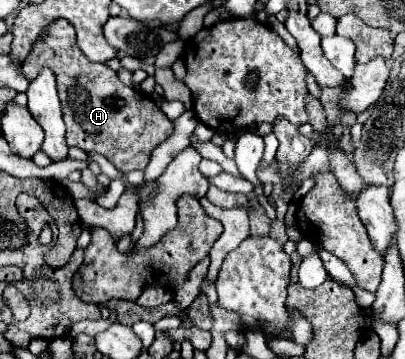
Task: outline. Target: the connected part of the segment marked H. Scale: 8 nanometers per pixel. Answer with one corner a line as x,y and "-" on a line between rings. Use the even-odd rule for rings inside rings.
68,20
50,24
48,36
32,48
22,64
22,72
28,80
36,78
42,68
52,68
58,82
68,146
78,146
86,152
100,152
118,170
128,172
144,170
152,150
172,134
172,122
148,94
126,86
108,66
84,58
76,46
74,26

